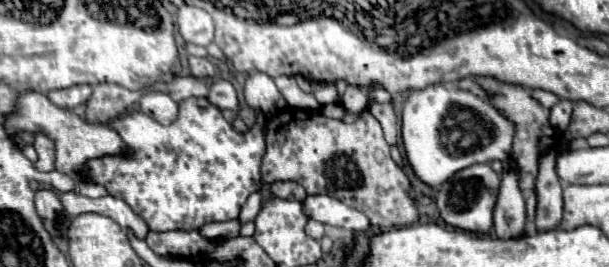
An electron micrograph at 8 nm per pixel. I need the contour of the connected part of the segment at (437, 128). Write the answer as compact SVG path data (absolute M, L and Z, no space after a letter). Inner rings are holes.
M431 84L423 90L411 92L405 100L401 120L409 164L415 174L433 188L471 164L507 160L511 156L515 134L513 122L491 102L453 86Z

